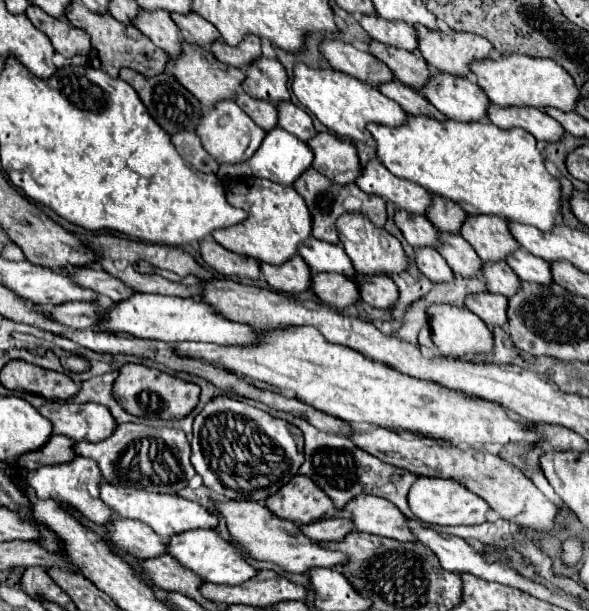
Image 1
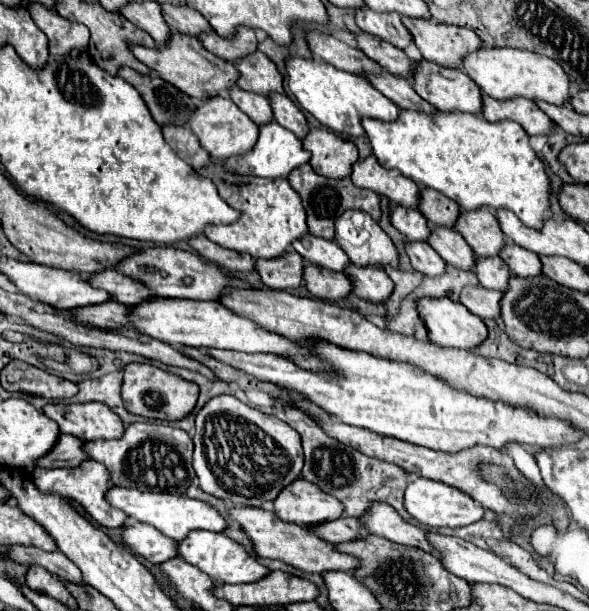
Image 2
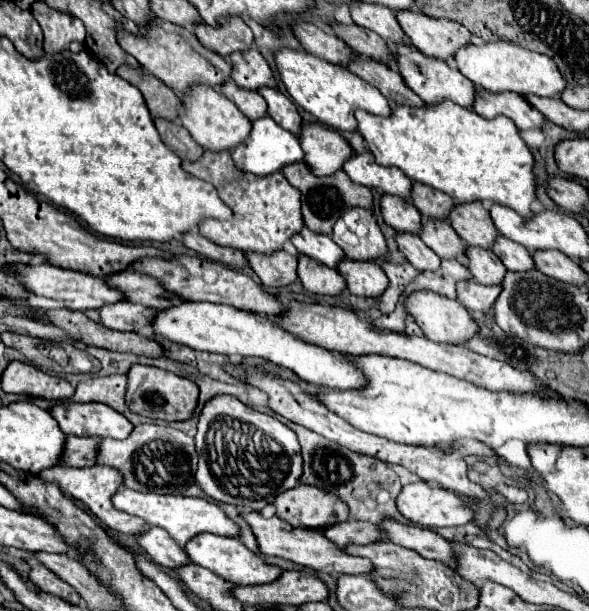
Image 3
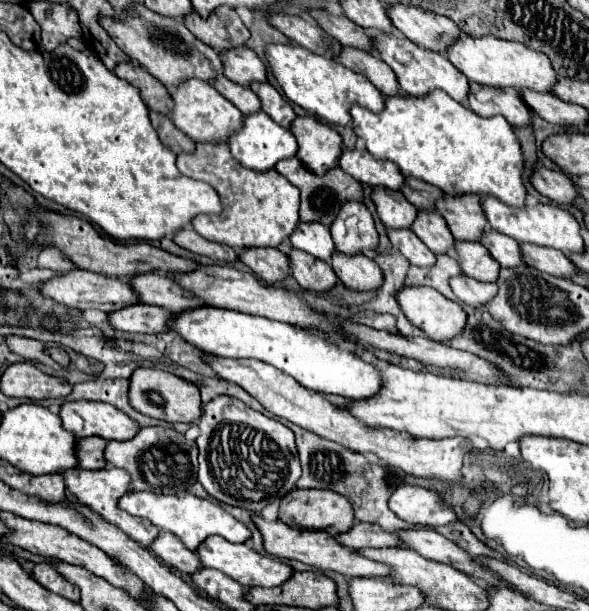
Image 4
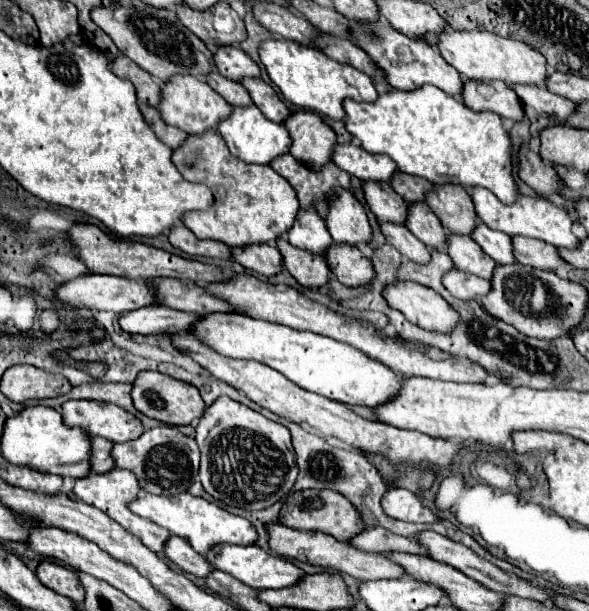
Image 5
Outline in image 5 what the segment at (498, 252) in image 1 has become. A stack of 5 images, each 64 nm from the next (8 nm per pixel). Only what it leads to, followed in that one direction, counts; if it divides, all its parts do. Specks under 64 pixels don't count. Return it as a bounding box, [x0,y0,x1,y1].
[424,184,478,234]

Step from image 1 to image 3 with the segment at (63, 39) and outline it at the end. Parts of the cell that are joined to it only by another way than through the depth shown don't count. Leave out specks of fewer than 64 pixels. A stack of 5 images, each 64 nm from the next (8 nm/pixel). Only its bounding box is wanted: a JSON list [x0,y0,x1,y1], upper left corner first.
[32,2,86,52]

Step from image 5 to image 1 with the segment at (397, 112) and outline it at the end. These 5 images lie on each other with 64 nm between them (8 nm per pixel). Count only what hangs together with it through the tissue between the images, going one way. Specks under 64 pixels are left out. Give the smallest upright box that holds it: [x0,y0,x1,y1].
[366,116,560,230]

